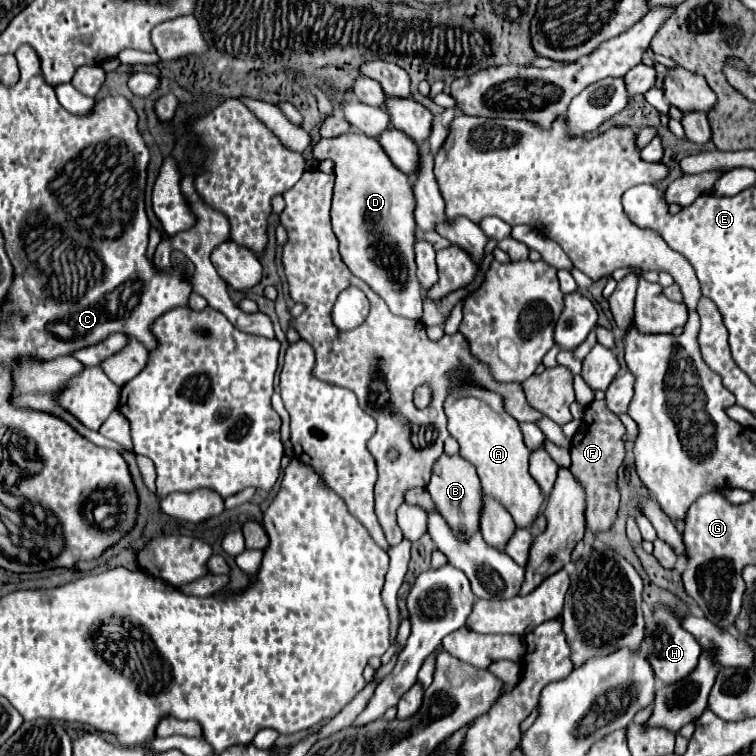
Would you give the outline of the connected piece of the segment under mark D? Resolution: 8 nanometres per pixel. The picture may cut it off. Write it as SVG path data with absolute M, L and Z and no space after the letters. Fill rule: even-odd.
M346 133L334 139L320 139L312 147L316 161L332 159L336 185L332 199L332 227L340 241L340 255L352 275L362 279L380 295L392 313L420 321L422 291L416 283L414 263L414 195L408 175L388 163L380 143L364 133ZM394 255L394 257L386 257Z

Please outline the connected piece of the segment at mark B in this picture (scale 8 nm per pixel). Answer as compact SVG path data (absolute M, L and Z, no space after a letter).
M442 453L432 467L432 477L426 489L432 495L432 501L438 507L438 511L448 519L448 523L452 523L452 527L456 527L456 531L478 531L482 487L476 469L470 461L466 461L460 455Z

